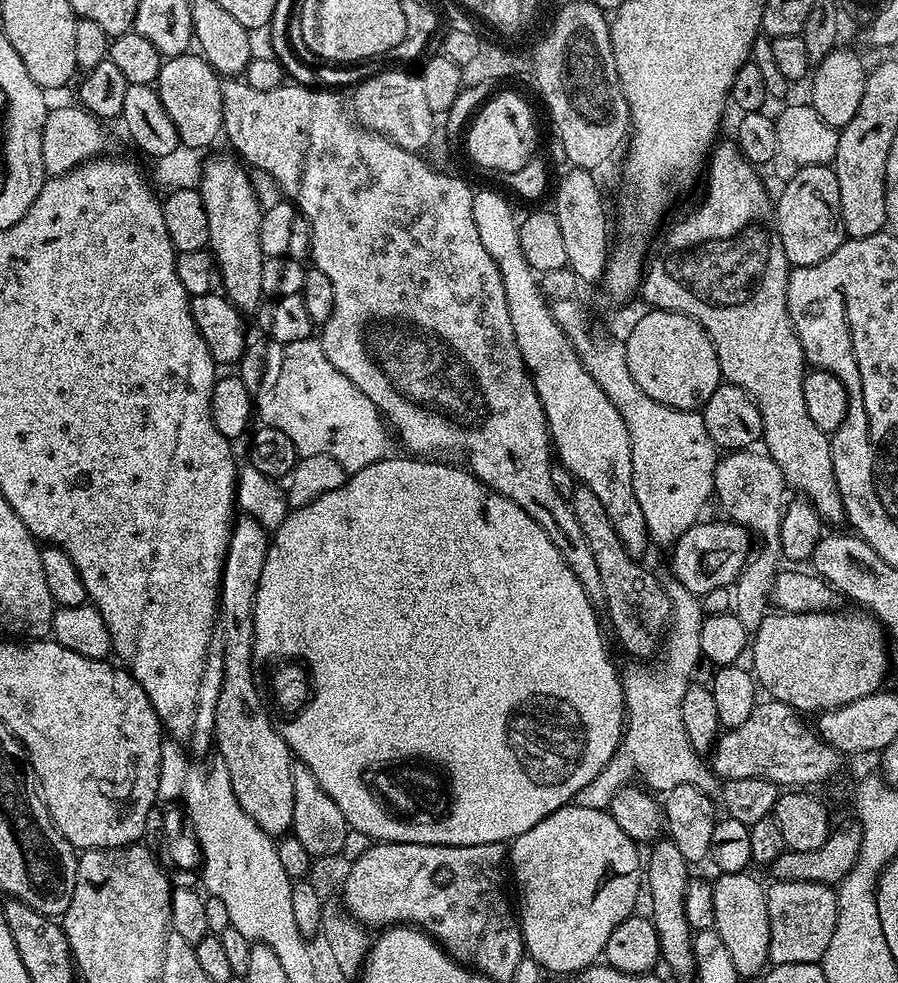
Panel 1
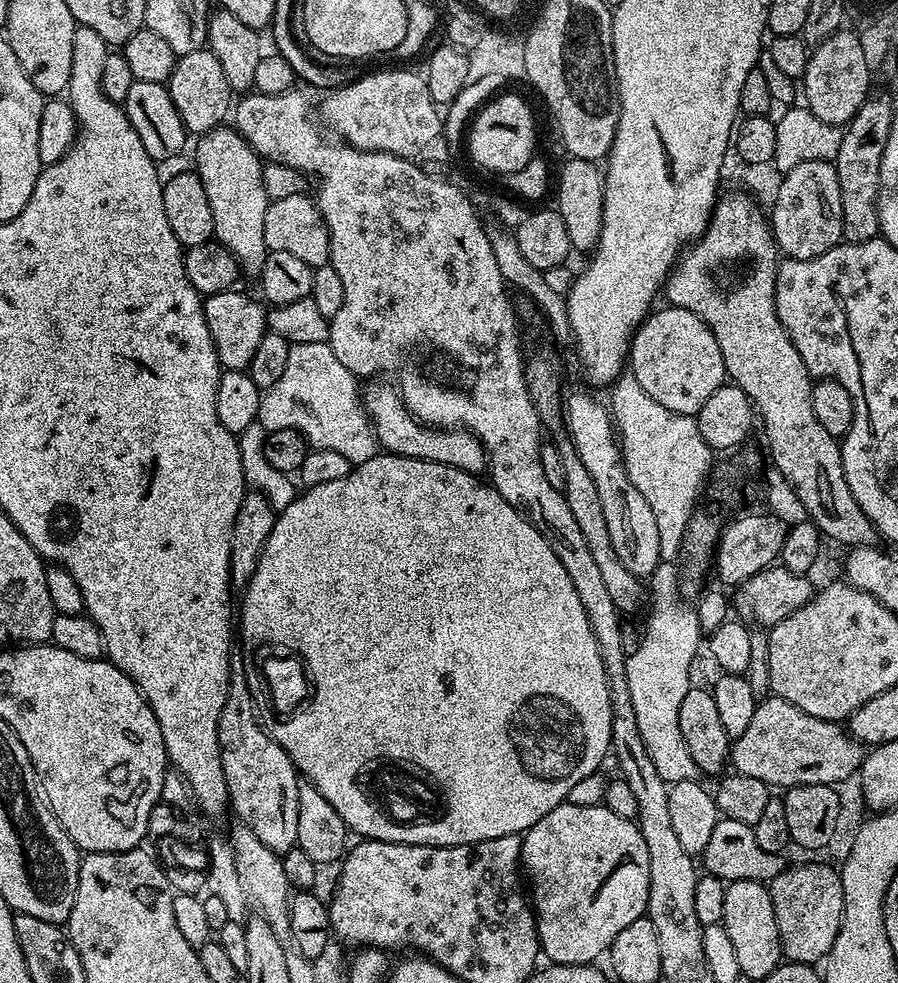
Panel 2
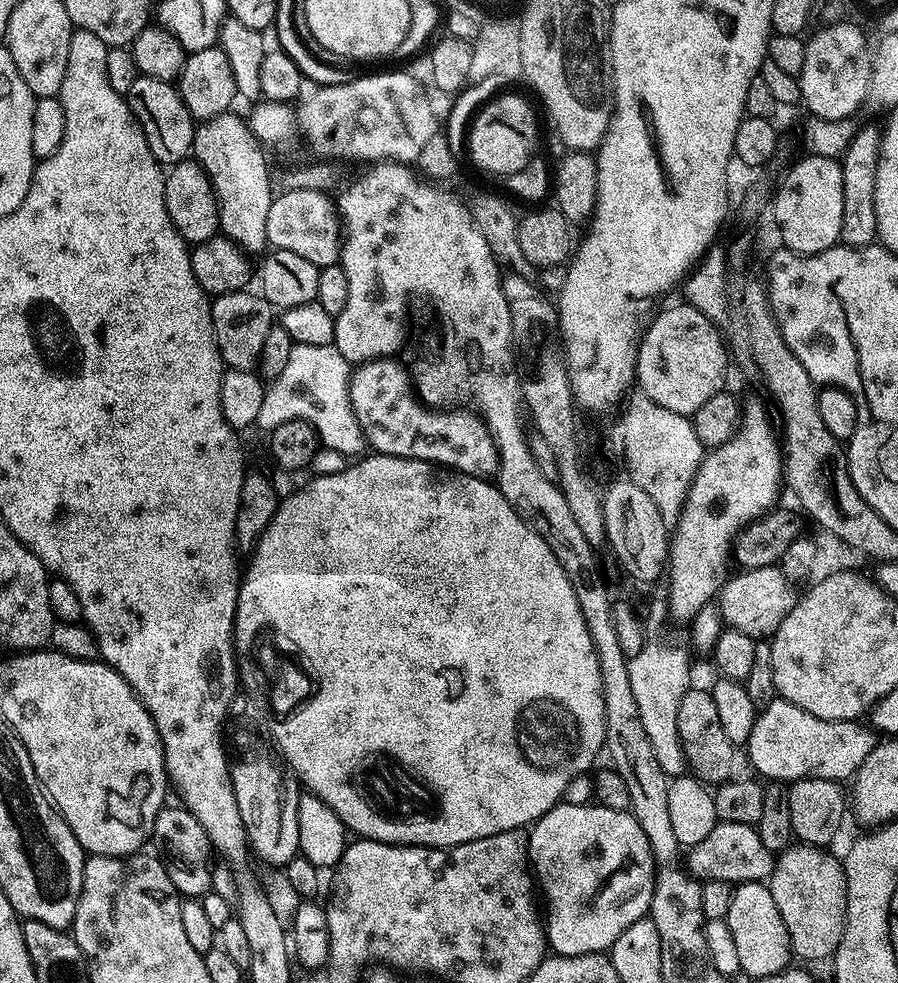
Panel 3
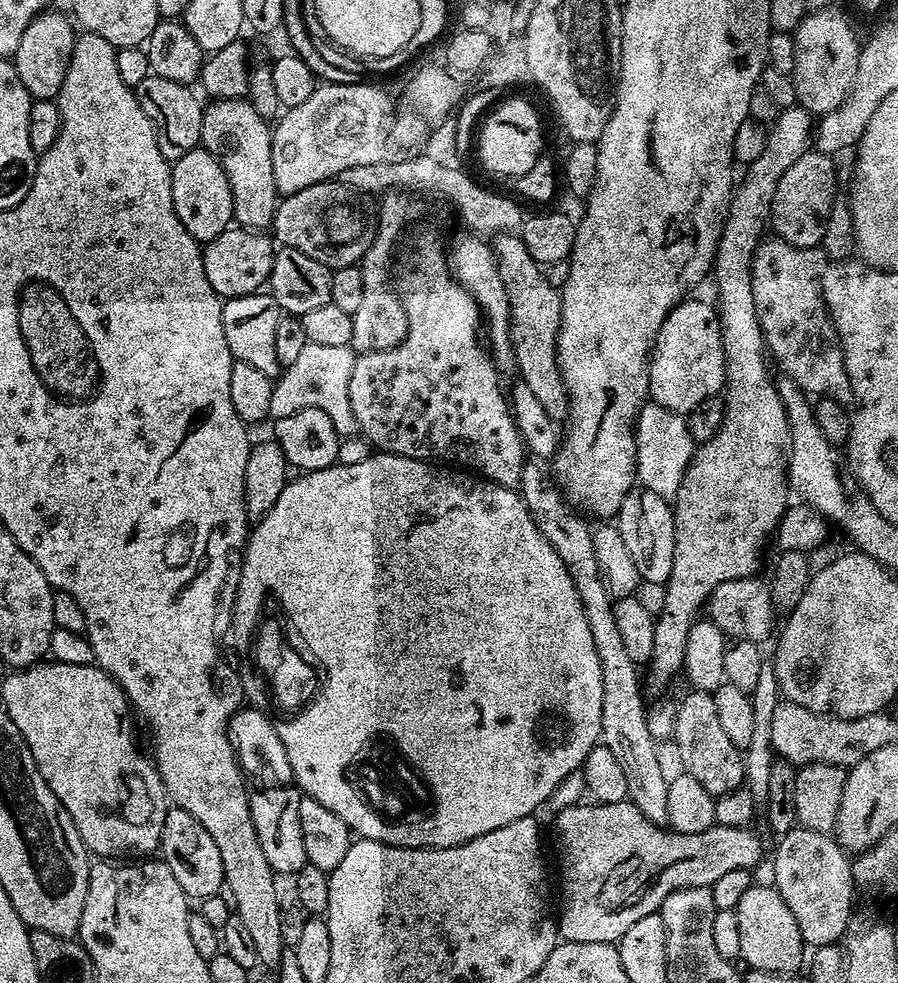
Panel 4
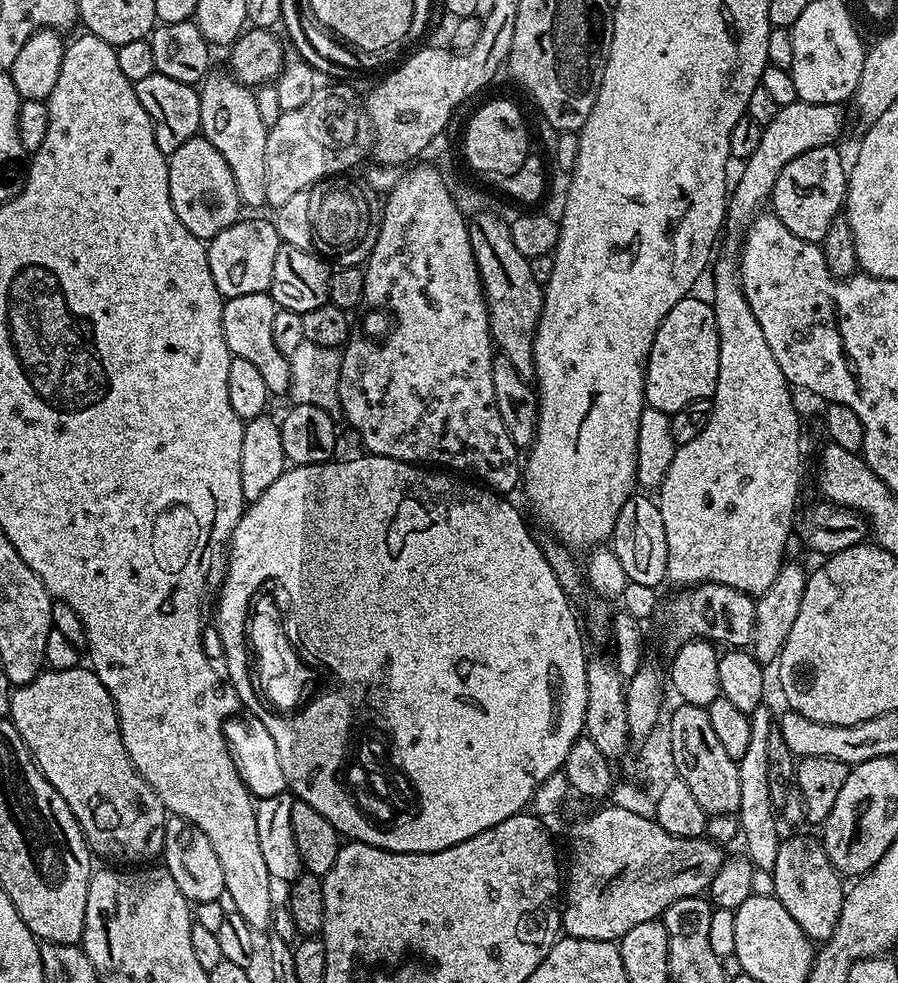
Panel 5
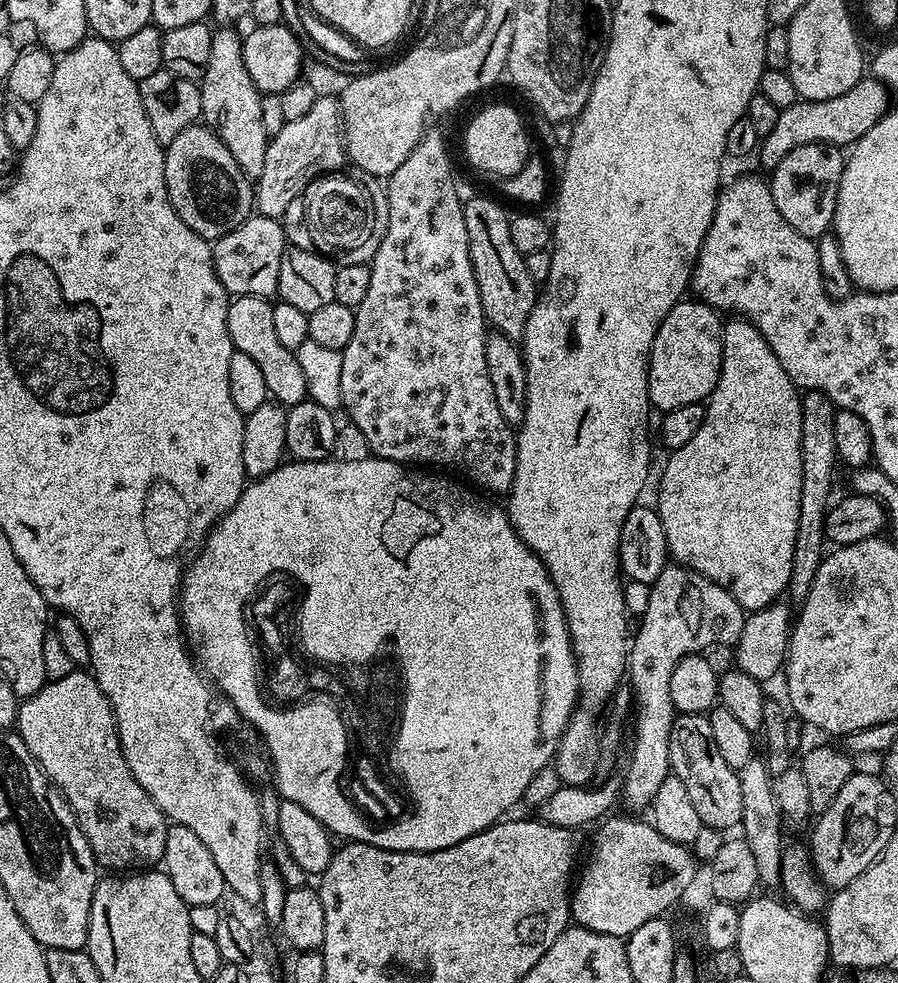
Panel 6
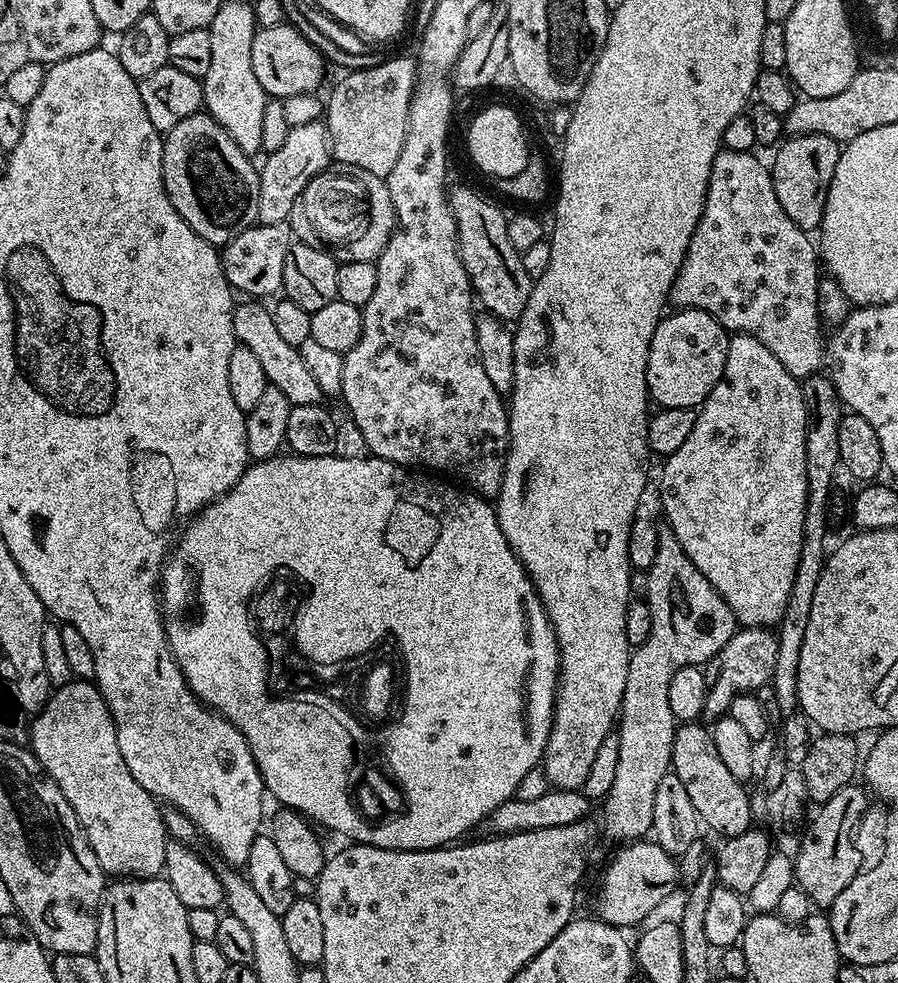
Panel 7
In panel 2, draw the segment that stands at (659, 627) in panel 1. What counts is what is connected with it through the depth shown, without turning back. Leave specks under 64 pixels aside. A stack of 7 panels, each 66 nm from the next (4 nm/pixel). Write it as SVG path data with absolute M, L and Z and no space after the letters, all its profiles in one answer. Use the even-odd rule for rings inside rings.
M571 439L555 441L554 447L557 456L562 460L562 468L565 471L565 486L563 489L566 506L570 506L570 514L574 514L574 523L578 526L578 531L582 533L582 538L586 538L586 546L590 550L590 555L594 558L594 563L598 566L603 580L606 581L606 590L610 593L610 598L614 602L617 612L627 614L636 612L646 604L646 584L641 577L630 574L626 566L618 558L614 550L614 542L610 542L610 530L606 526L606 514L602 510L602 502L598 498L598 486L594 486L594 478L590 478L590 470L582 466L582 458L578 458L578 450L572 445Z

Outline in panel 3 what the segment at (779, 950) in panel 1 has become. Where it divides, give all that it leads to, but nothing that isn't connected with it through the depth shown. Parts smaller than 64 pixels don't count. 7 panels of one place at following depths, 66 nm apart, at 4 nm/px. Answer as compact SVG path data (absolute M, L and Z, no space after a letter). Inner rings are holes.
M792 844L779 853L768 885L783 924L791 934L797 959L822 960L835 955L845 928L846 880L843 863L819 845Z

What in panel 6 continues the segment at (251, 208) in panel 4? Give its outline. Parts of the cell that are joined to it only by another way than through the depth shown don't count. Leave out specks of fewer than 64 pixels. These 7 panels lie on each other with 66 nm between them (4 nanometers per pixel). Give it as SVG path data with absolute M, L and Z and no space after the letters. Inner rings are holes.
M220 26L213 31L210 62L198 81L202 98L200 115L203 123L222 138L226 150L234 154L234 162L255 182L262 174L270 137L262 127L262 93L254 86L250 70L246 70L244 41L236 30L232 26Z

